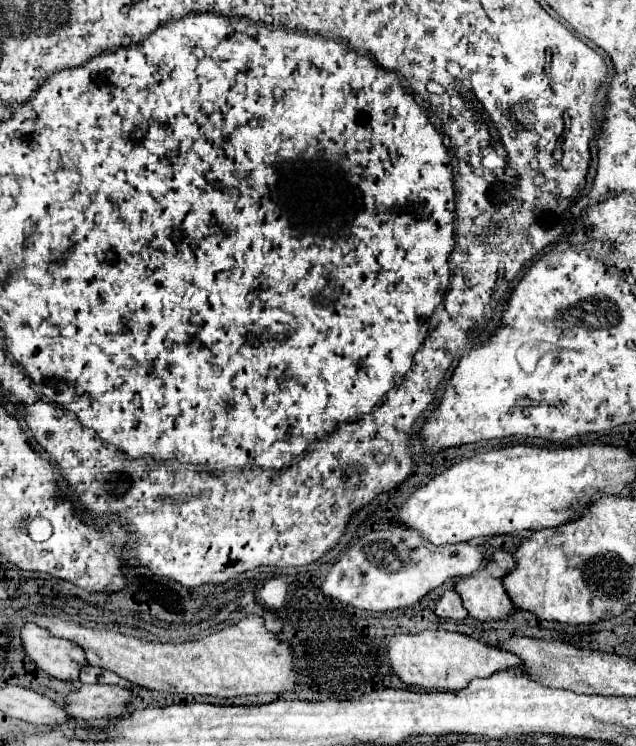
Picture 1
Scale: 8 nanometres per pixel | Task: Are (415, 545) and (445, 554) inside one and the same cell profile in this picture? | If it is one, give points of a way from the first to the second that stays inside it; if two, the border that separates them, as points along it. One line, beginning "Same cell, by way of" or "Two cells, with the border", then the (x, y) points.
Same cell, by way of (433, 548)

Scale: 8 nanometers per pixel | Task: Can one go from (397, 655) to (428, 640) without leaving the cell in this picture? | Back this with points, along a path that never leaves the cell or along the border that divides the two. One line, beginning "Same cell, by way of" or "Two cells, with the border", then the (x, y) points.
Same cell, by way of (416, 655)

